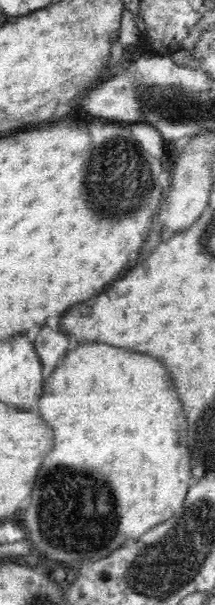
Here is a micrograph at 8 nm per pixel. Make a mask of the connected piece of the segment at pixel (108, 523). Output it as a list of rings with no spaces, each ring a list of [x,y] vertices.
[[[102,341],[81,343],[61,360],[60,365],[49,378],[44,379],[42,388],[43,395],[36,408],[44,420],[50,421],[50,425],[54,425],[58,441],[54,447],[56,451],[50,453],[46,463],[42,463],[42,473],[38,473],[32,501],[30,501],[28,509],[24,511],[24,521],[32,533],[30,539],[36,549],[48,553],[50,559],[58,559],[58,561],[96,561],[118,549],[118,546],[130,538],[135,540],[142,537],[143,533],[170,519],[182,507],[189,487],[195,483],[191,461],[192,449],[188,445],[190,433],[186,433],[186,431],[190,431],[190,419],[186,417],[184,403],[180,399],[176,383],[170,377],[162,359],[144,355],[144,353],[136,353],[136,351],[128,351],[124,347],[114,347],[114,345],[102,343]]]

